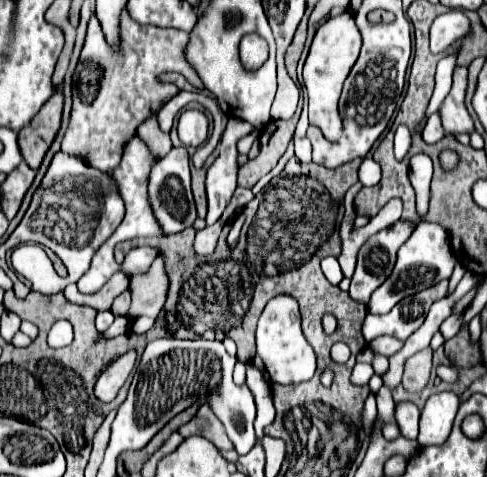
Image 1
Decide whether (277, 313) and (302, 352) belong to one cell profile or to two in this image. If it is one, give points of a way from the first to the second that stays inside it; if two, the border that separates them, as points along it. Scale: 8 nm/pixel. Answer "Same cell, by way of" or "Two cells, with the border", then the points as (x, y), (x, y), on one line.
Same cell, by way of (286, 333)

